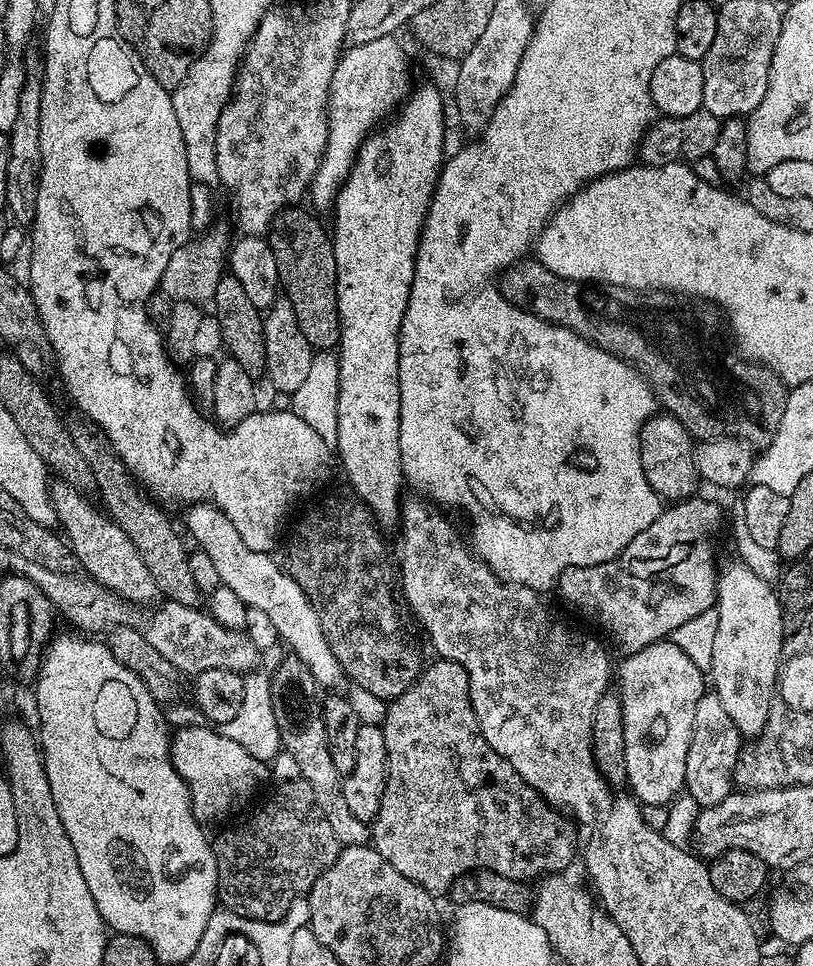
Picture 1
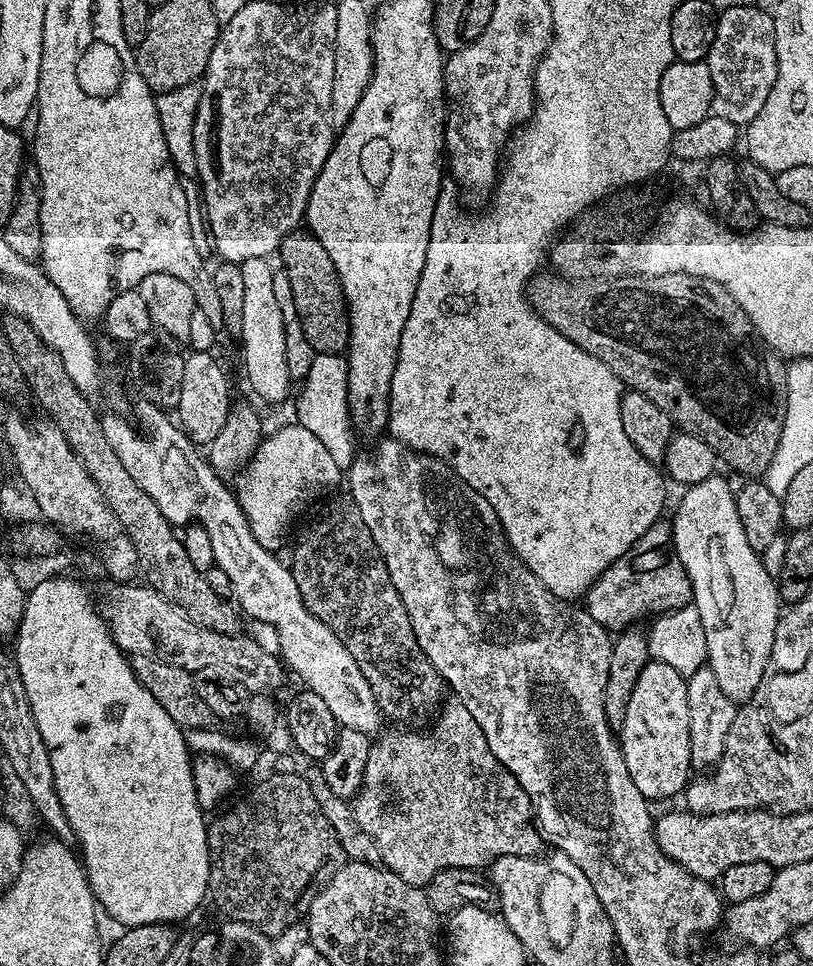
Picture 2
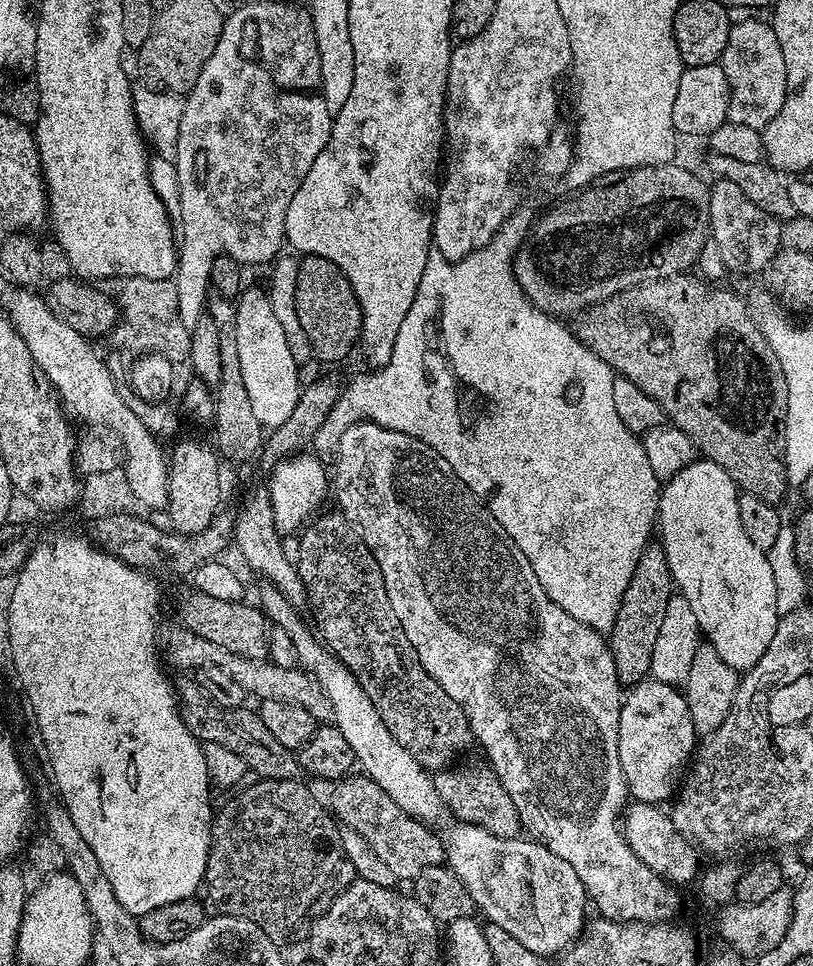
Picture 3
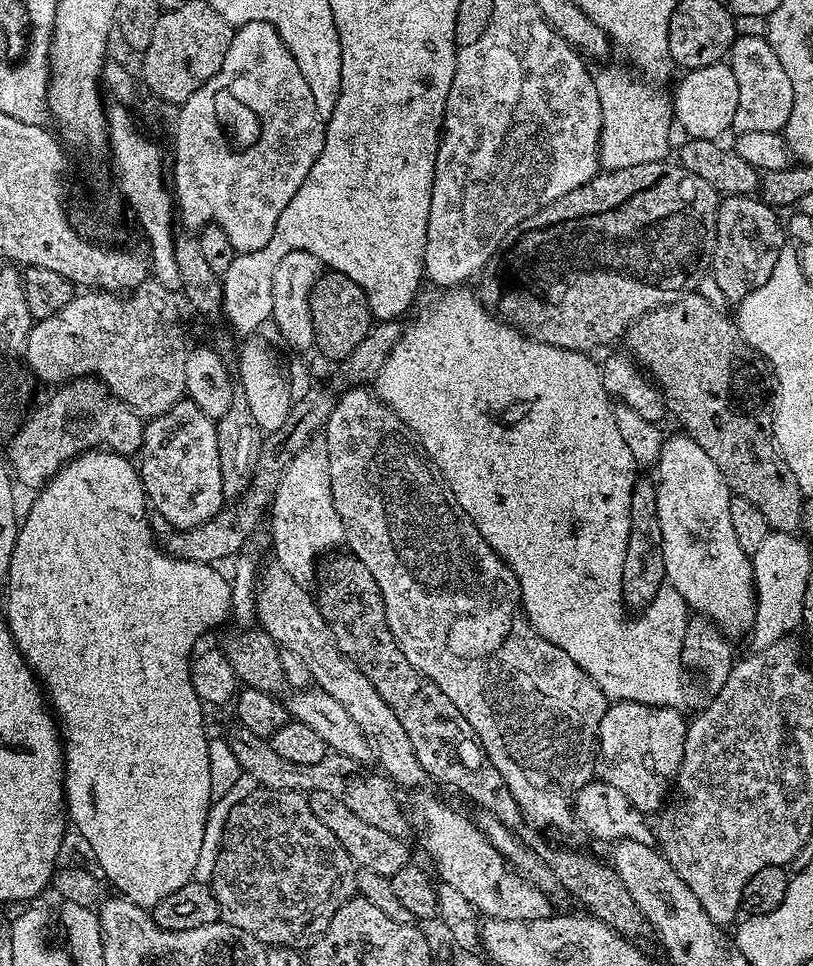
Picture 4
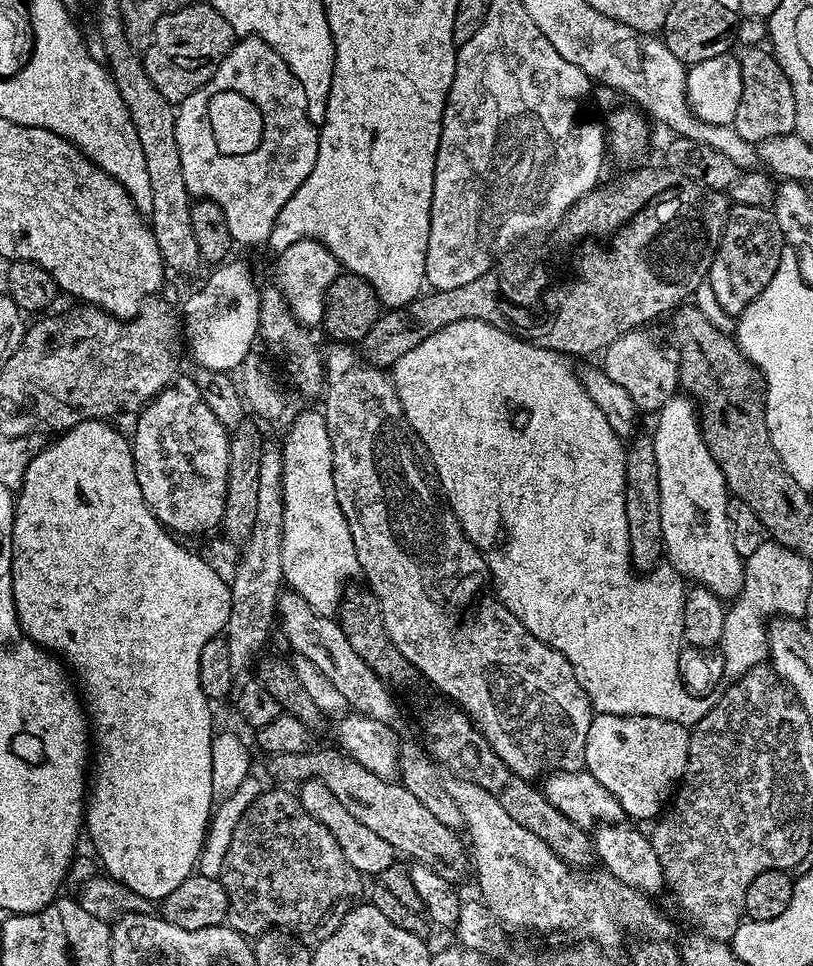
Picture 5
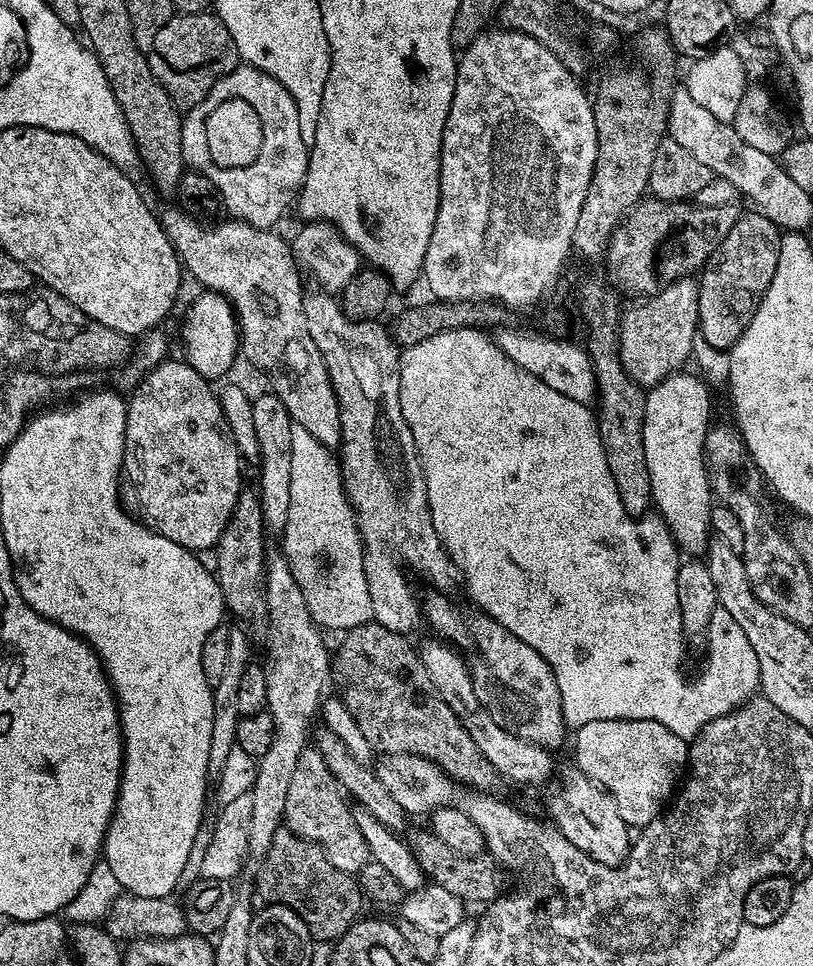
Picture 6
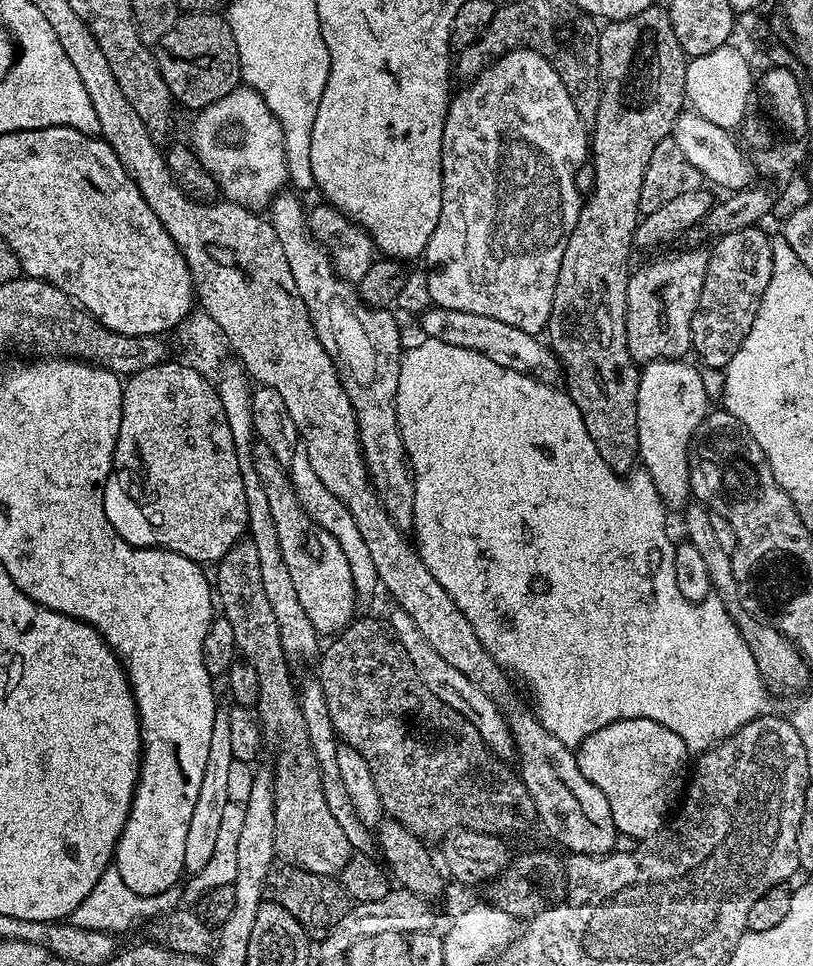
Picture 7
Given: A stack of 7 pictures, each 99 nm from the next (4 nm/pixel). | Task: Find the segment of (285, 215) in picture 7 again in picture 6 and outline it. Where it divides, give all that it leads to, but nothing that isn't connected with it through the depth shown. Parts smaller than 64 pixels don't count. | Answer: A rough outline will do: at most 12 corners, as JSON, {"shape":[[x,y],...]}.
{"shape":[[331,292],[306,326],[340,407],[339,466],[375,623],[412,634],[454,565],[400,401],[401,349]]}

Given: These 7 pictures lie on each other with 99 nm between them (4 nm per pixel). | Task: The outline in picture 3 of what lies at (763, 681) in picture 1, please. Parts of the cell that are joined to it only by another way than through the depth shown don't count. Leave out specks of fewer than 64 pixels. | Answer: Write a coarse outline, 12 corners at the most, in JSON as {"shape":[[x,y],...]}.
{"shape":[[693,459],[658,536],[703,639],[738,674],[782,613],[736,483]]}

